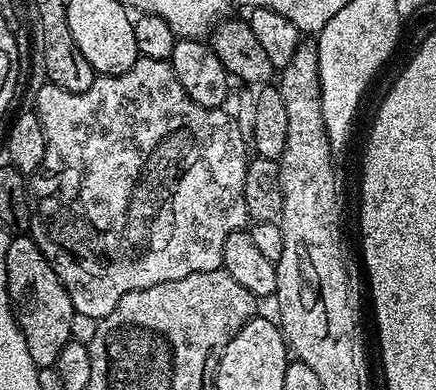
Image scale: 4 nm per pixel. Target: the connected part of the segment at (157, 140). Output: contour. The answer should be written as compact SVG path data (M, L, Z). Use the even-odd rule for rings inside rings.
M139 57L132 65L132 69L124 73L98 75L93 85L84 89L84 93L65 91L49 81L43 84L38 91L38 96L34 99L33 106L36 108L40 125L44 129L46 148L41 172L35 174L29 184L30 229L28 234L36 241L44 257L48 257L52 269L56 269L56 277L60 277L64 289L68 289L68 297L72 301L75 312L99 320L108 313L112 313L112 309L116 309L124 293L148 289L164 281L176 281L192 273L219 270L224 257L224 241L227 240L228 233L243 230L248 223L244 205L244 173L248 162L248 142L241 136L235 116L222 107L196 105L196 101L192 101L192 97L184 93L184 85L180 85L176 73L164 59Z

